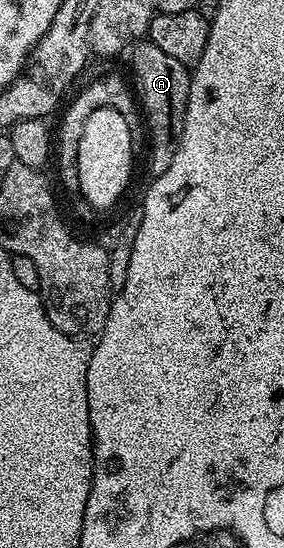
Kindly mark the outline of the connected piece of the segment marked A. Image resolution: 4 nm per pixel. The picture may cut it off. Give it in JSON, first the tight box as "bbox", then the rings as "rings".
{"bbox":[131,40,191,176],"rings":[[[148,40],[142,41],[132,51],[132,54],[133,78],[131,77],[131,82],[135,87],[135,98],[139,103],[140,113],[143,115],[143,126],[145,122],[146,128],[149,129],[150,175],[156,176],[167,172],[167,168],[171,168],[171,160],[175,156],[181,139],[189,99],[191,70],[190,67],[179,64],[179,60],[167,56],[167,52],[155,48],[155,44]]]}

